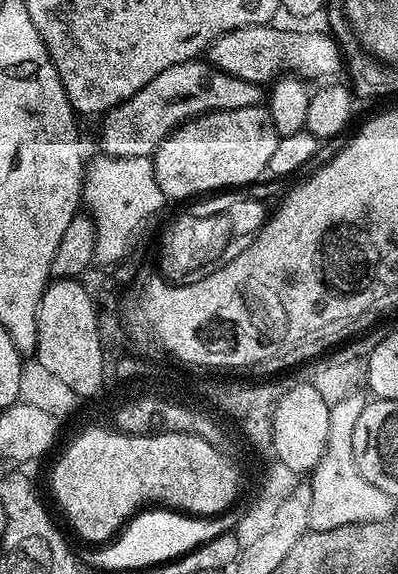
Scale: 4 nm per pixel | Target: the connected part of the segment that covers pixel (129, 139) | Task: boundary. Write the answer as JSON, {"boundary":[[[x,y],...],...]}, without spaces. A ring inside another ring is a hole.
{"boundary":[[[192,60],[165,68],[141,92],[129,96],[121,104],[102,115],[99,126],[99,146],[108,158],[117,156],[145,156],[151,158],[155,149],[184,122],[213,110],[236,110],[258,106],[264,101],[265,90],[258,82],[229,76],[206,60]]]}

